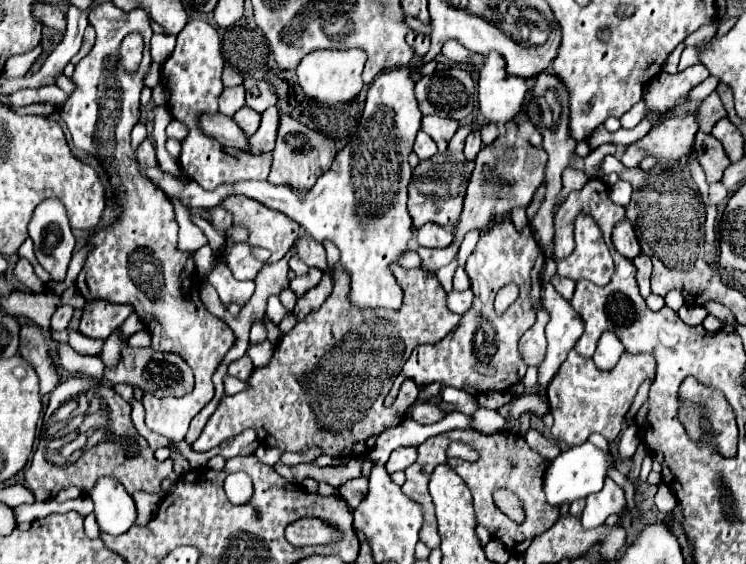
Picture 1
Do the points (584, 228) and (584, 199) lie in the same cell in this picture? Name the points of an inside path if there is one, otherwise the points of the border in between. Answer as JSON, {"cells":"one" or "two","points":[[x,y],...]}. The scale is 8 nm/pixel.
{"cells":"two","points":[[558,261],[564,260],[575,250],[574,221],[582,211],[593,216],[603,233],[607,246],[612,250]]}

